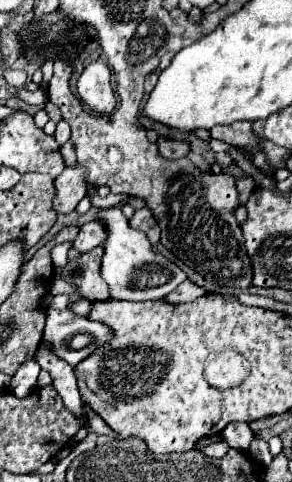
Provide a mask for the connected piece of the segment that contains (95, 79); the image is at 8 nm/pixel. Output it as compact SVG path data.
M100 61L90 63L78 77L76 87L78 87L80 99L92 111L112 113L112 109L116 107L116 95L112 89L112 73L104 63Z

